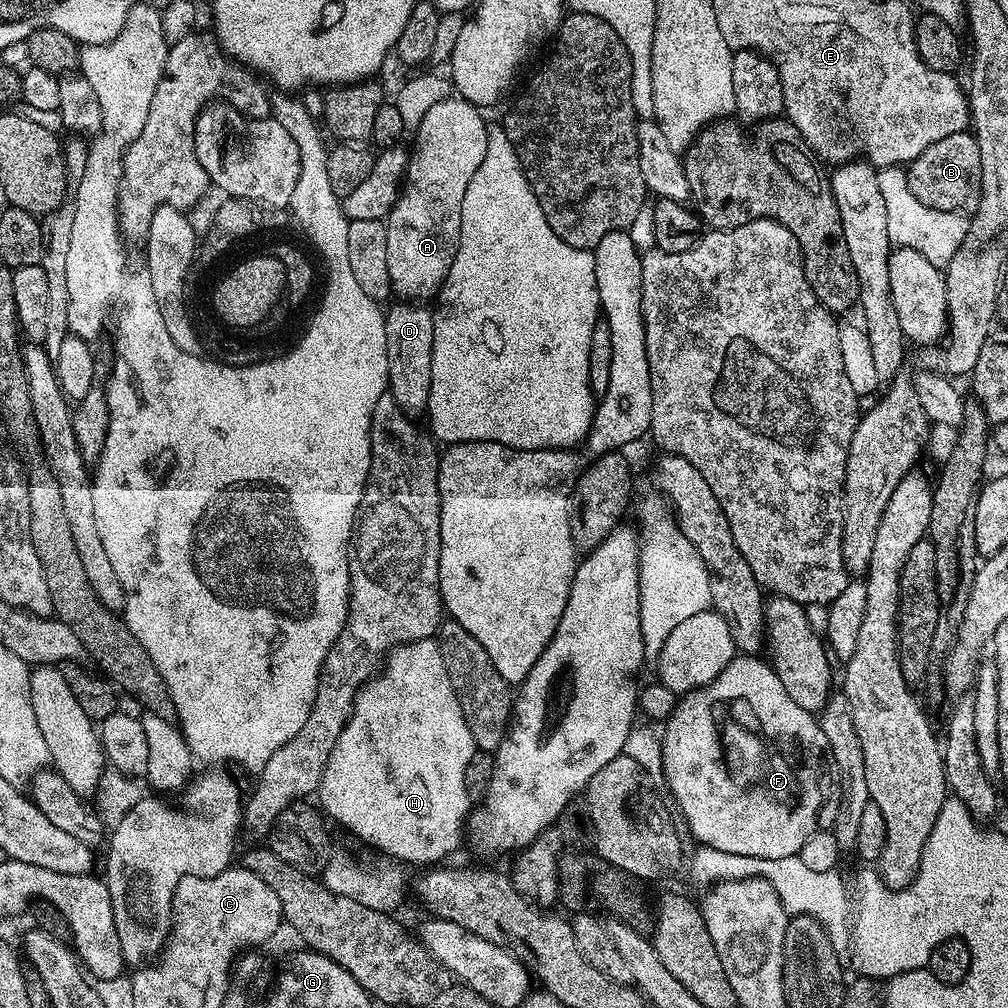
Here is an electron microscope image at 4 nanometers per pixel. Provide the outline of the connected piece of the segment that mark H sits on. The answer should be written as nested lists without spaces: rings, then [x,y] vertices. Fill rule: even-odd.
[[[429,638],[399,644],[356,695],[352,716],[342,734],[338,734],[338,742],[334,742],[334,750],[330,750],[326,770],[320,779],[319,807],[329,821],[337,820],[358,839],[385,852],[388,855],[385,857],[405,865],[435,865],[443,861],[440,860],[443,856],[450,855],[460,840],[462,844],[470,815],[470,801],[464,785],[466,762],[470,762],[477,750],[470,726],[466,726],[466,718],[462,718],[462,706],[458,694],[454,694],[450,674],[446,674],[439,643]]]

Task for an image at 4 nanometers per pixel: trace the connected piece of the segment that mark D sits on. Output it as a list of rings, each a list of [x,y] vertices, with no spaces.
[[[400,300],[396,303],[398,304],[385,311],[384,318],[388,359],[387,391],[403,412],[423,413],[430,398],[430,358],[434,346],[433,311],[418,302]]]

